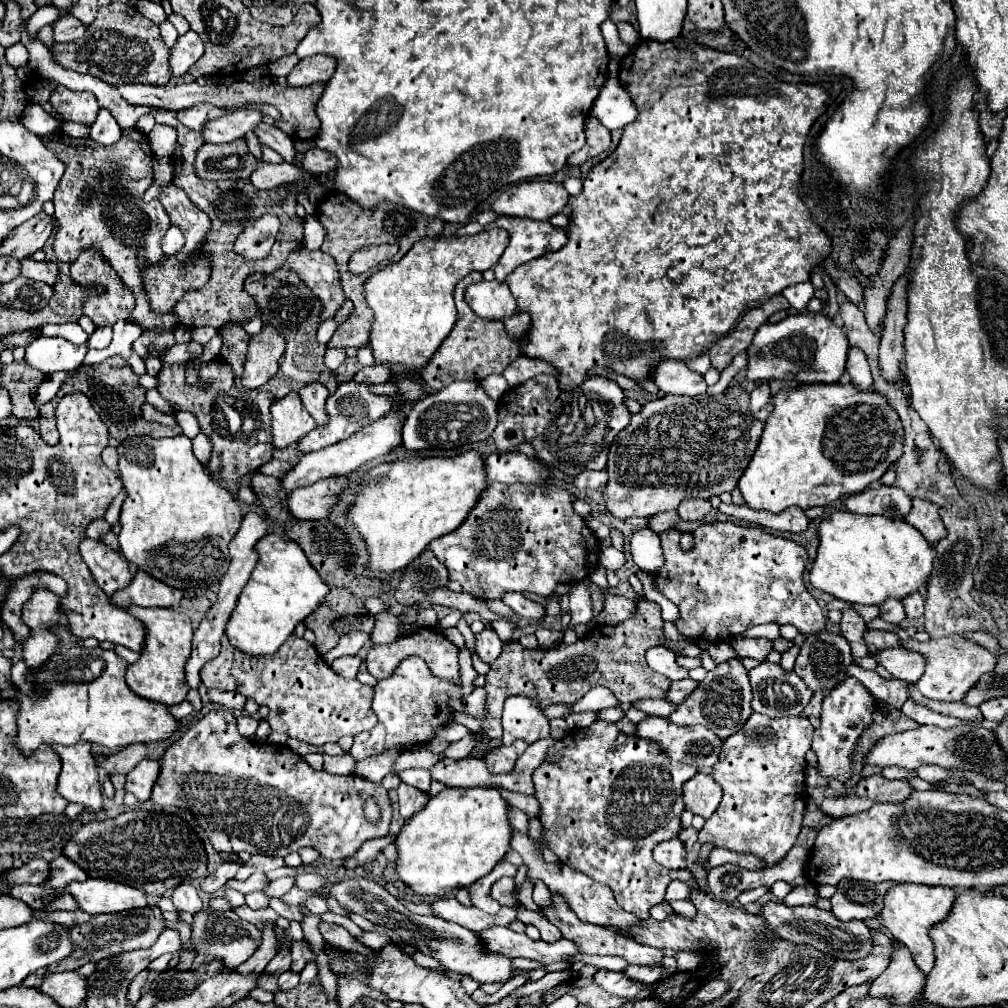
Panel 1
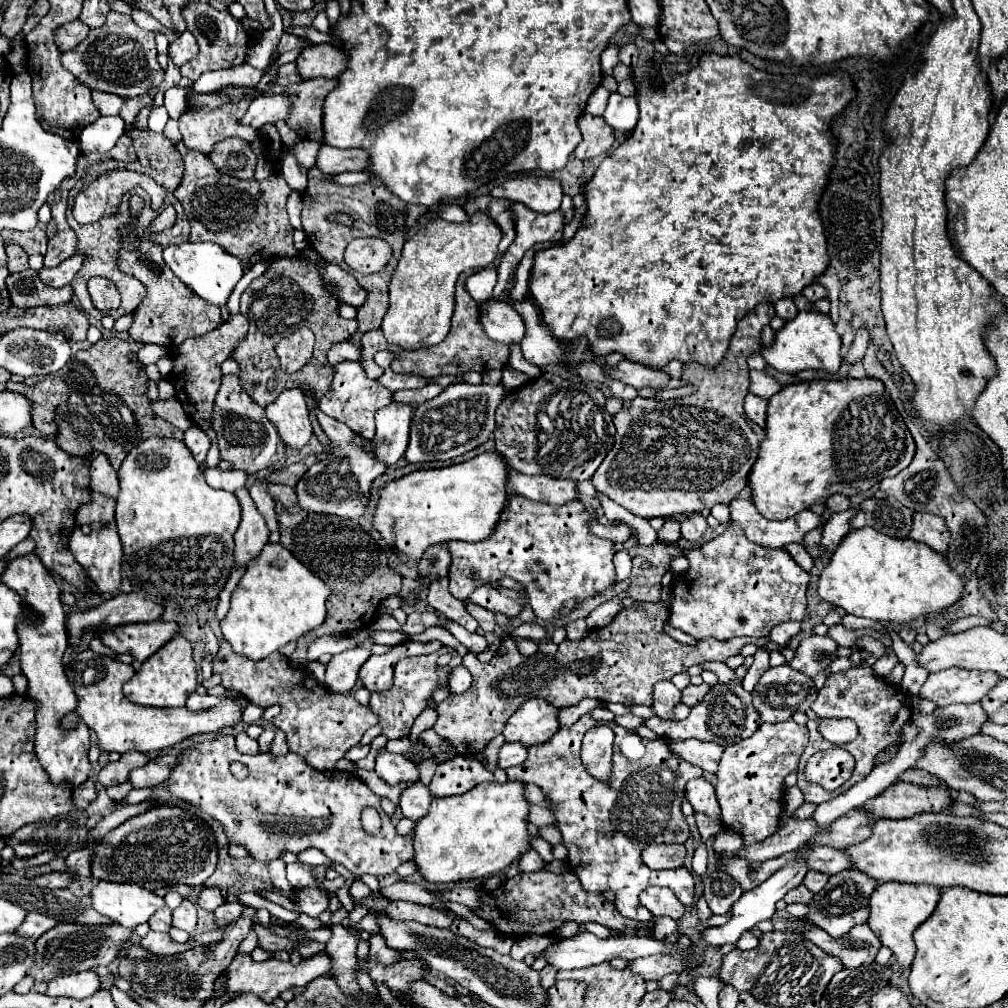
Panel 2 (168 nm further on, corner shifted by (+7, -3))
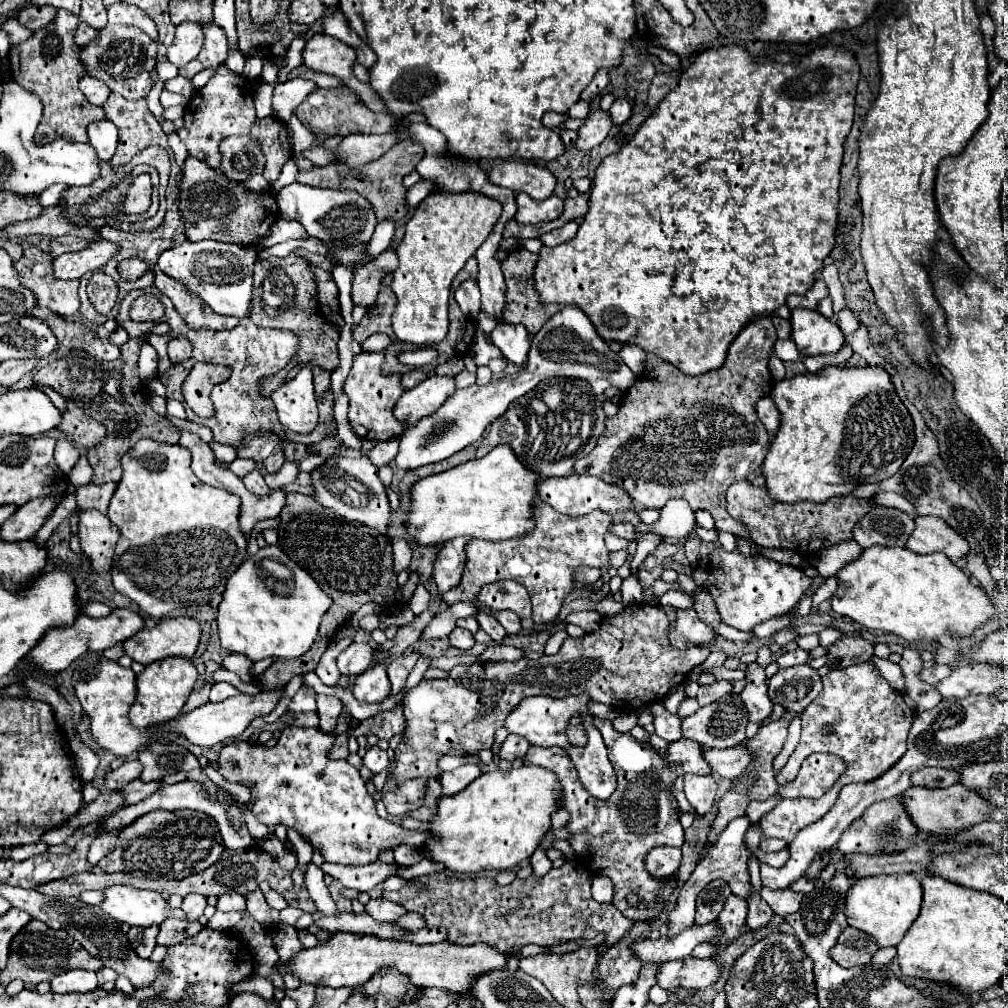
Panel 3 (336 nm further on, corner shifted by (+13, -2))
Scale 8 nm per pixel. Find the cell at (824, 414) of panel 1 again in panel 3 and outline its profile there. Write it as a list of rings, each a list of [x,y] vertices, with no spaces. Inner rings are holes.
[[[827,366],[827,368],[823,368],[821,372],[815,372],[815,374],[807,372],[807,374],[791,378],[791,380],[777,382],[775,388],[773,388],[773,392],[771,392],[771,398],[775,400],[775,404],[777,404],[777,408],[781,412],[781,426],[779,426],[775,438],[771,440],[771,448],[769,448],[767,458],[763,462],[763,474],[767,478],[767,490],[769,490],[771,498],[775,498],[777,502],[791,502],[791,504],[803,502],[803,500],[827,502],[829,498],[853,492],[855,488],[859,488],[865,482],[881,482],[885,478],[891,478],[899,470],[899,466],[903,464],[903,460],[907,458],[907,454],[911,452],[913,442],[915,442],[911,414],[907,412],[907,408],[899,400],[897,392],[893,388],[891,376],[881,366]]]

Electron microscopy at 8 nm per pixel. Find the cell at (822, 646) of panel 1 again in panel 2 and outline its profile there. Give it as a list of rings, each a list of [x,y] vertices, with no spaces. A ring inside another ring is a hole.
[[[809,635],[799,643],[791,667],[815,679],[817,673],[827,671],[829,665],[837,659],[837,647],[839,645],[827,635],[825,637]]]

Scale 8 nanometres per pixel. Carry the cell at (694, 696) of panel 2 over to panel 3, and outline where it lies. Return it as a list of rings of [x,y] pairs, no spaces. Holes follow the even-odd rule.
[[[719,680],[719,682],[713,682],[713,684],[703,684],[699,686],[699,694],[697,694],[697,700],[701,706],[707,706],[727,694],[733,692],[733,682],[731,680]]]

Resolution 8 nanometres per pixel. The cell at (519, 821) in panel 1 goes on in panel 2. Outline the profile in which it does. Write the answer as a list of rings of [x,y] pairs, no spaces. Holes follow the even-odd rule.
[[[531,835],[531,847],[533,847],[545,861],[553,861],[551,845],[549,845],[545,839],[541,839],[541,837],[533,837],[533,835]]]

